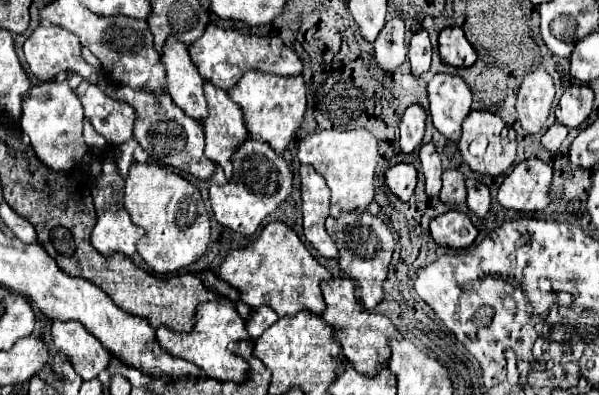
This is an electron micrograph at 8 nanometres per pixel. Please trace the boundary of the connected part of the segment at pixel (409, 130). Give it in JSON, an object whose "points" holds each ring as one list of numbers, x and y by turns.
{"points":[[410,105,406,109,402,121,400,121,400,147,402,153,412,153,416,147,420,147,422,137,424,137,424,121,426,113,422,111,420,105]]}

